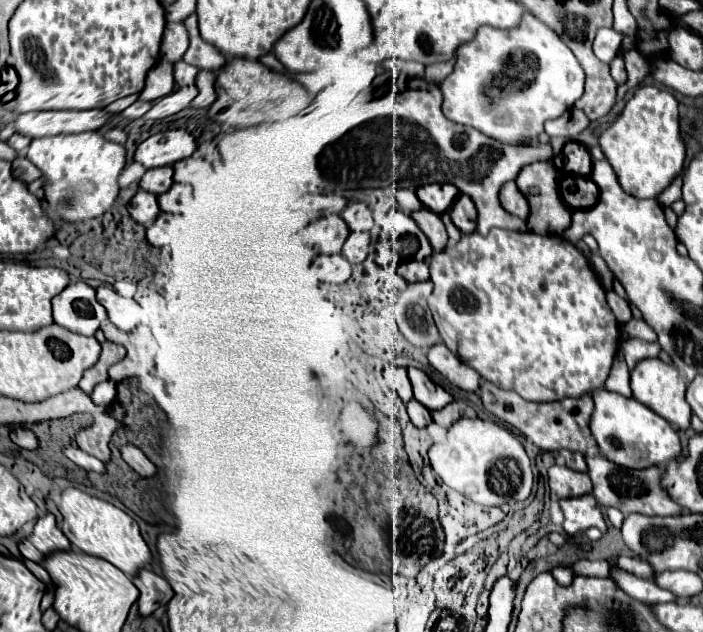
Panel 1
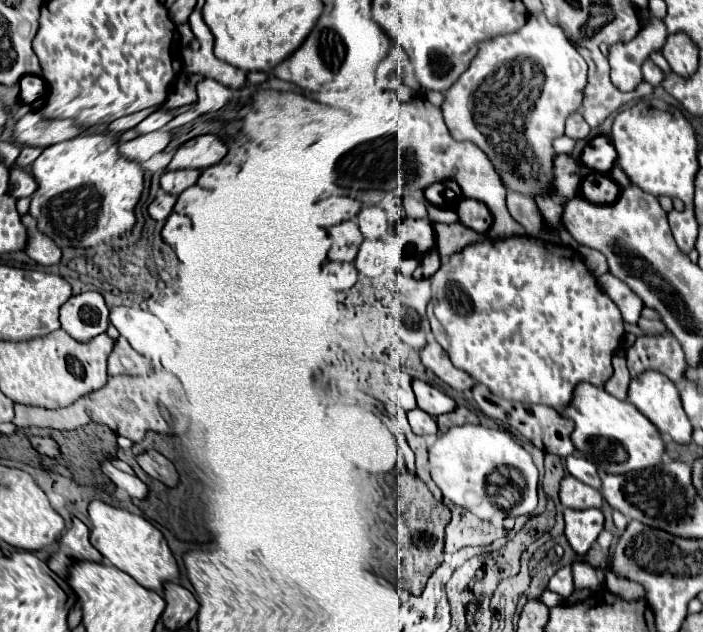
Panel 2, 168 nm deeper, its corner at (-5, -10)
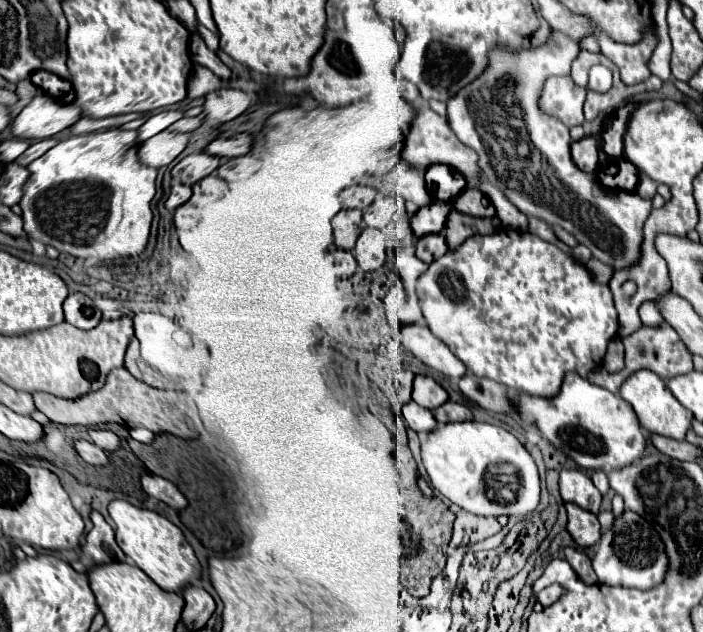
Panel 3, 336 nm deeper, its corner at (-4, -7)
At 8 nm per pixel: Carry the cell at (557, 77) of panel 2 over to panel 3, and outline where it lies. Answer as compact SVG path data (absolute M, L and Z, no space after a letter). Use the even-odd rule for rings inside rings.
M552 31L548 41L538 47L510 51L498 45L488 53L488 65L484 67L484 73L448 101L448 123L456 137L478 153L478 165L484 177L494 187L498 187L524 215L544 219L548 225L558 223L570 231L578 243L586 245L596 259L610 265L612 269L626 269L640 261L640 241L644 237L642 227L654 209L650 199L642 199L634 191L628 193L606 189L596 183L592 173L588 175L578 171L570 157L568 127L558 117L552 117L540 109L544 81L552 75L570 75L572 61L578 57L578 53L578 43L560 31Z

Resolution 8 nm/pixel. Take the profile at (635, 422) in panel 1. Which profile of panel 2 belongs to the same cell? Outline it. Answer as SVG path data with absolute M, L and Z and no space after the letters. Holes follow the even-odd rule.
M579 382L575 386L573 392L573 400L569 406L565 406L563 410L557 410L563 418L573 420L575 428L571 432L571 442L575 446L575 450L579 454L583 454L583 458L587 458L589 462L593 462L597 466L597 470L607 472L607 474L627 474L631 470L641 470L641 468L649 468L661 462L661 456L665 452L661 434L657 434L657 428L627 400L617 400L615 396L611 396L609 392L605 392L603 388L597 388L589 382Z

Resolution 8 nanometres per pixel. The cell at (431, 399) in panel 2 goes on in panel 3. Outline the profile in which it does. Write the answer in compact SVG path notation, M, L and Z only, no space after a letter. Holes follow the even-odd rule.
M416 375L414 377L414 389L412 389L412 399L426 407L426 409L436 409L448 401L448 393L432 379L426 375Z

